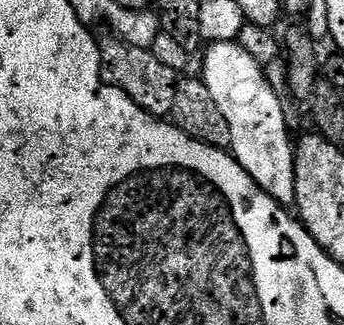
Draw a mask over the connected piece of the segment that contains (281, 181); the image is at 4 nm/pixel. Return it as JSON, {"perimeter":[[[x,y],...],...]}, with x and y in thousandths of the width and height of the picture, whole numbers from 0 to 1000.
{"perimeter":[[[622,129],[596,169],[596,222],[590,240],[602,274],[613,274],[613,298],[625,298],[625,323],[660,360],[660,385],[672,397],[672,474],[689,505],[733,545],[762,582],[805,625],[820,631],[860,628],[858,606],[858,474],[855,443],[840,440],[840,391],[828,382],[828,342],[817,332],[817,305],[794,283],[782,243],[770,234],[773,209],[718,163],[701,135],[680,129]]]}

